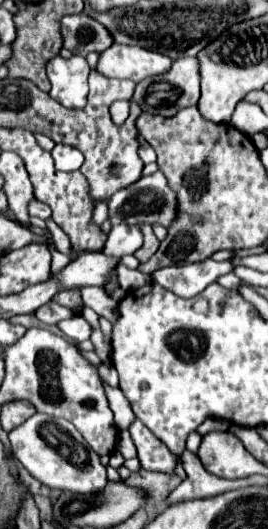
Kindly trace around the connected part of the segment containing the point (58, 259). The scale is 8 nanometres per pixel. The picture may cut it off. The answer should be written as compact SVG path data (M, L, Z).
M47 234L47 240L49 240L49 250L51 250L51 254L53 254L53 266L51 266L51 270L53 270L53 272L59 272L59 270L63 270L63 266L67 266L67 262L71 262L71 260L69 260L69 256L65 256L65 254L61 254L59 250L53 248L51 234Z

